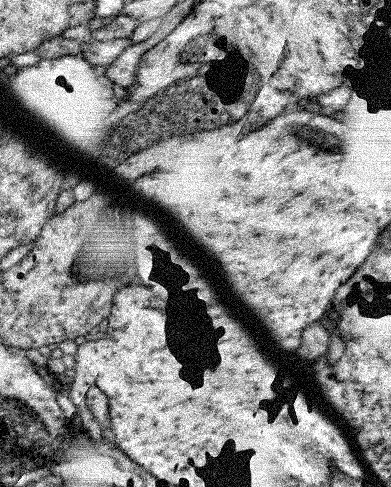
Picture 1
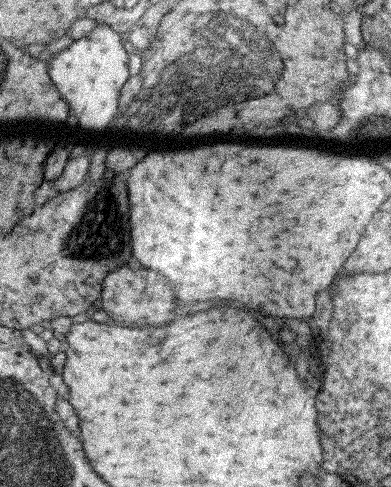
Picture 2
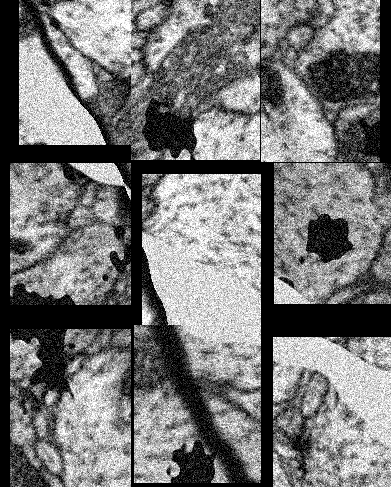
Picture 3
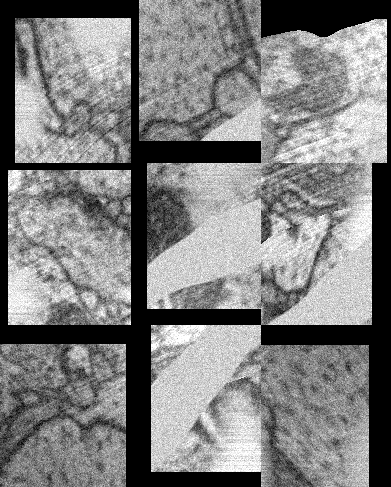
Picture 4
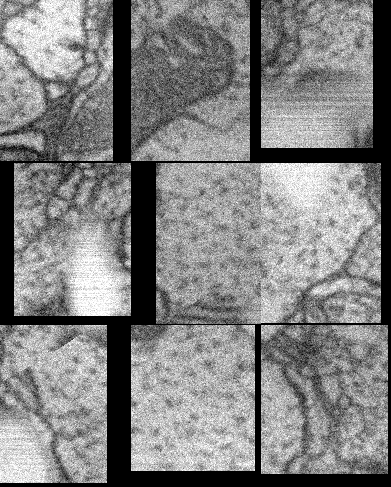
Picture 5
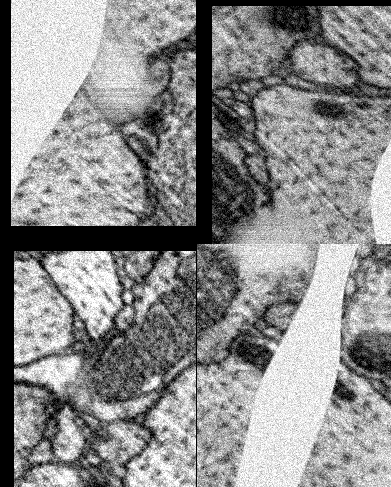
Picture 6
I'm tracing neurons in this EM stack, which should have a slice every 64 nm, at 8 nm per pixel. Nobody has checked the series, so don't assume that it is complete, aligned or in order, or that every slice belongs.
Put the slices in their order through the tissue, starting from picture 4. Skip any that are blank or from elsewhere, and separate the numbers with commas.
4, 5, 3, 6, 2, 1

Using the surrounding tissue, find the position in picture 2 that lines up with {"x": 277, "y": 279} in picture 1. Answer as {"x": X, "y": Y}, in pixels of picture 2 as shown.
{"x": 284, "y": 242}

